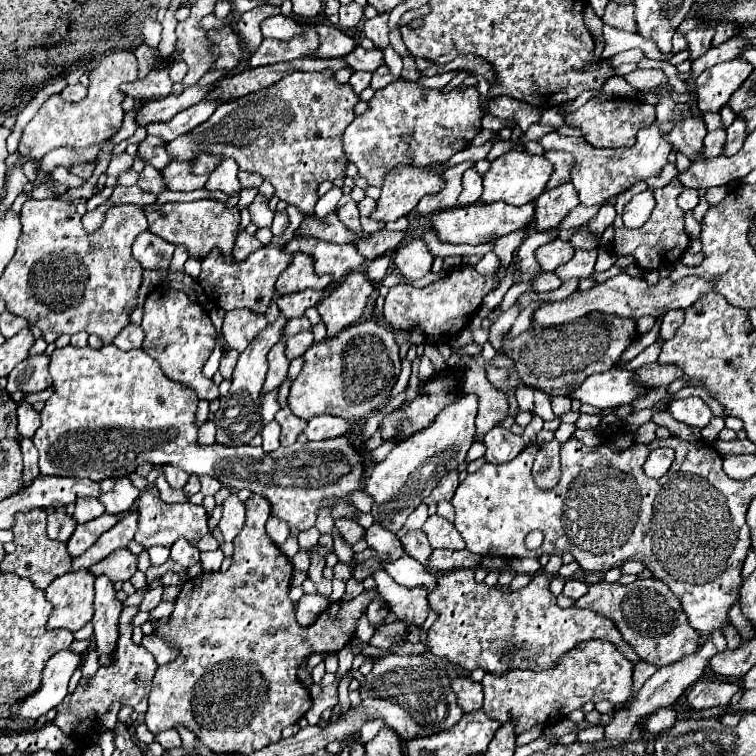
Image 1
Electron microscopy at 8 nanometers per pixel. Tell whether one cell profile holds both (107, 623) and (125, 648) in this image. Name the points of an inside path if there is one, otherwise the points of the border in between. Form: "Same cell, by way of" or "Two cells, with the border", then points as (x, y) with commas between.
Two cells, with the border (99, 664), (109, 665), (109, 660), (112, 651), (114, 651), (114, 648), (119, 637), (118, 623), (120, 613), (122, 612), (123, 607)

